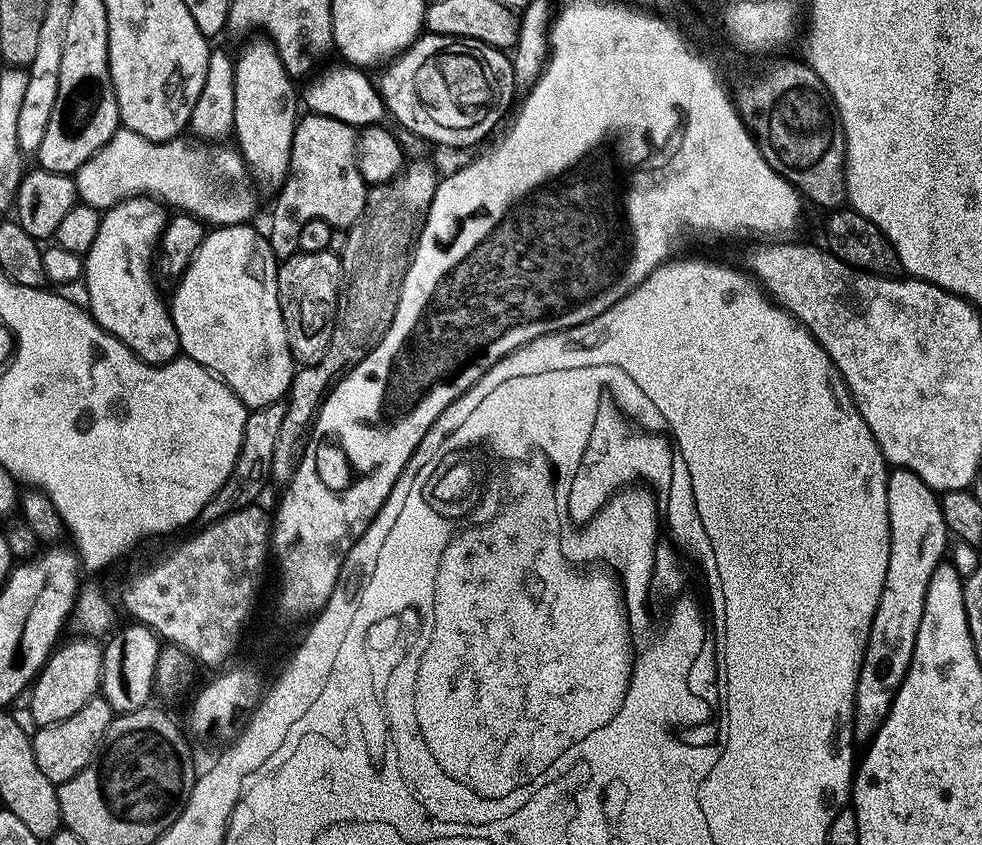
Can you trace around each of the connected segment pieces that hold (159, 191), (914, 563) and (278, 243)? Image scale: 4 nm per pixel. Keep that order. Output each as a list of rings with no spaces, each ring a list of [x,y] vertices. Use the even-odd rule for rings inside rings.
[[[121,127],[112,143],[102,146],[102,150],[82,162],[74,174],[79,203],[107,210],[114,203],[112,192],[149,195],[215,227],[249,223],[258,206],[255,187],[242,155],[235,149],[227,150],[224,144],[186,137],[156,143],[142,138],[142,134],[134,134],[134,130]]]
[[[896,468],[888,474],[888,521],[890,522],[890,558],[886,566],[886,582],[878,598],[868,649],[860,663],[856,683],[854,732],[858,737],[873,735],[874,729],[890,710],[896,689],[904,680],[914,654],[918,626],[926,598],[930,574],[941,563],[950,533],[943,520],[937,493],[924,484],[922,478],[906,468]]]
[[[309,111],[305,115],[297,119],[288,176],[272,208],[272,229],[266,232],[268,245],[277,258],[297,253],[300,235],[311,220],[325,220],[341,230],[351,228],[362,214],[370,191],[360,172],[357,129],[320,113]]]

